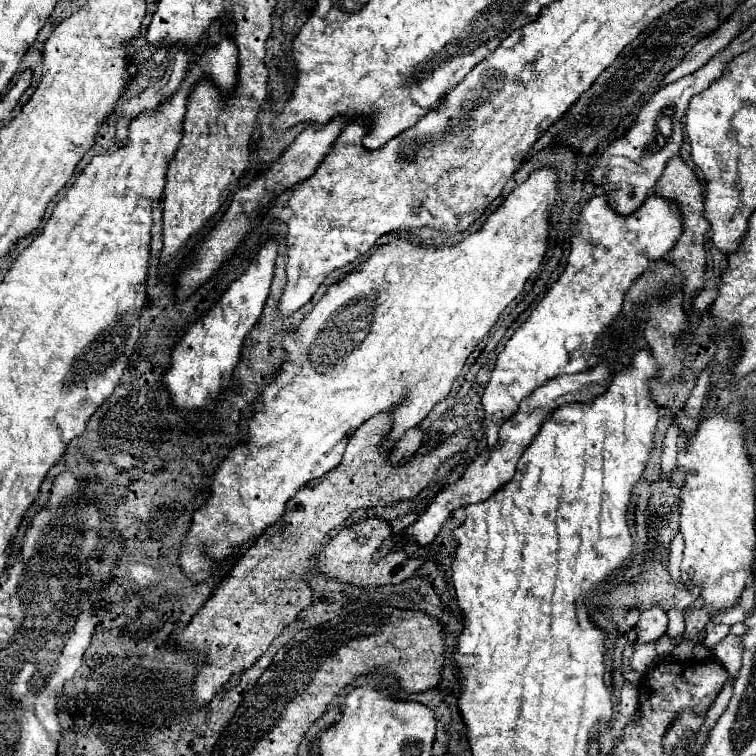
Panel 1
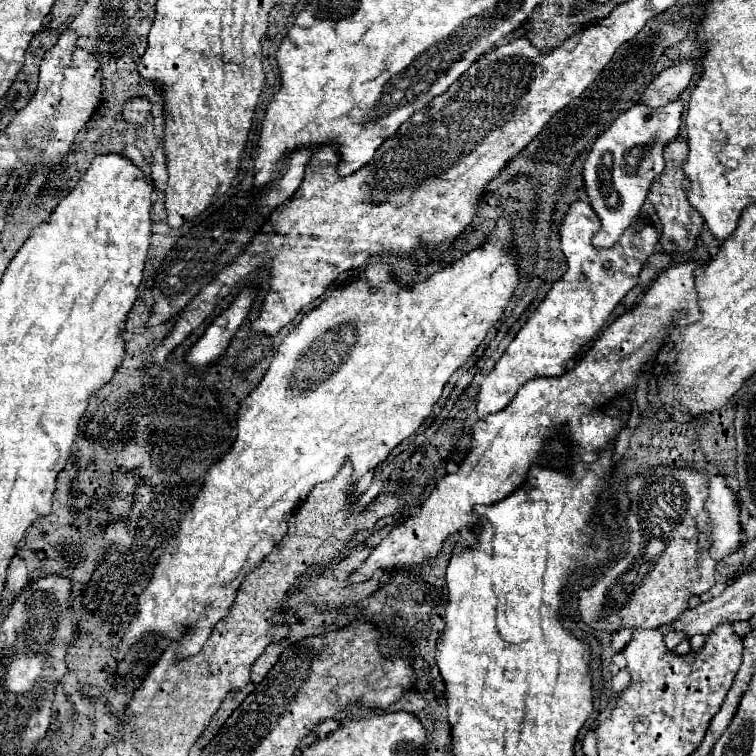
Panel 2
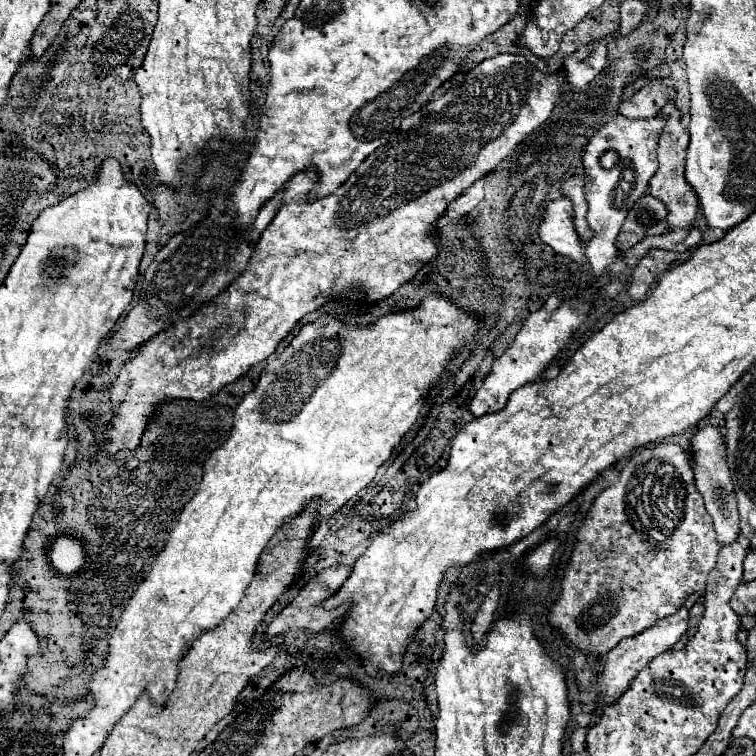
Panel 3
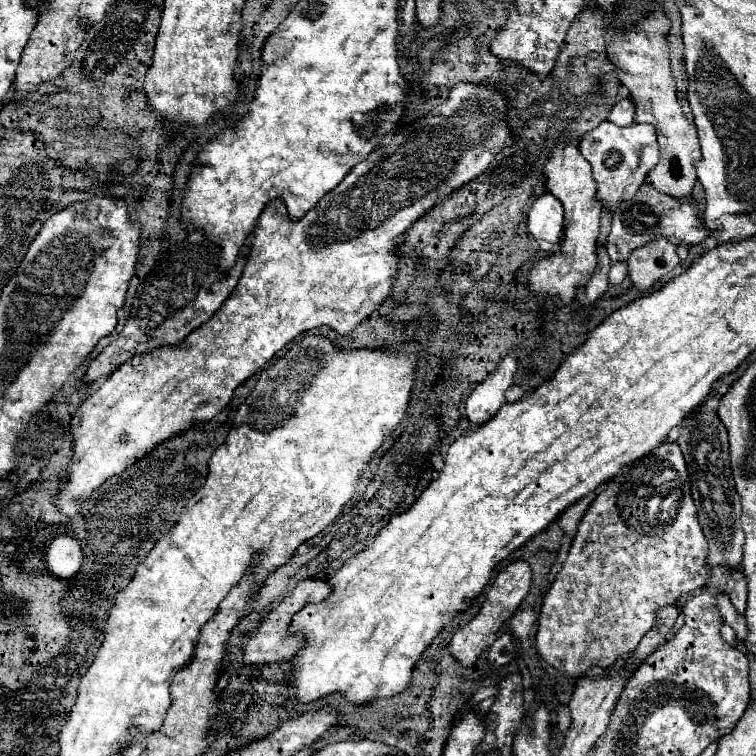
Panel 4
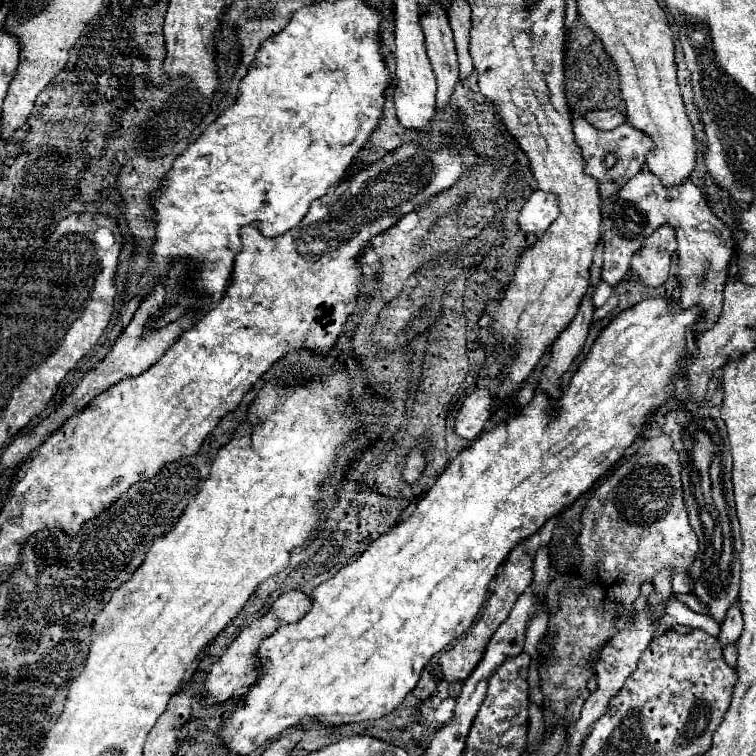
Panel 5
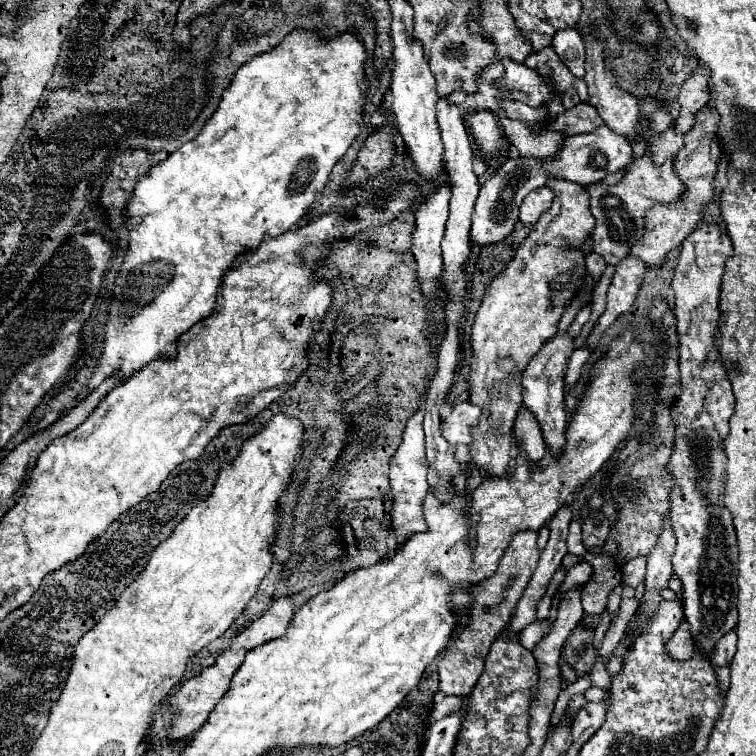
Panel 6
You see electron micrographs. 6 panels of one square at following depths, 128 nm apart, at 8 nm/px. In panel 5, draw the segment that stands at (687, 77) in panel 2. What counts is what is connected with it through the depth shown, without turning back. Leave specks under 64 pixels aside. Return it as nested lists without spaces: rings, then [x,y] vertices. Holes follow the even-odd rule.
[[[610,108],[610,110],[592,110],[590,114],[586,114],[586,120],[596,126],[596,128],[602,128],[602,130],[614,130],[616,126],[628,122],[626,114],[618,112],[616,108]]]

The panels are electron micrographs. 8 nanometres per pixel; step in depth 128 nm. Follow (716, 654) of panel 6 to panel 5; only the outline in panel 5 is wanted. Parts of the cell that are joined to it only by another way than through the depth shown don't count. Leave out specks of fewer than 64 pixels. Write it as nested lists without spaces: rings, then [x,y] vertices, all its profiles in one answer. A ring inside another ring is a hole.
[[[734,602],[728,612],[726,612],[726,618],[724,618],[724,624],[722,624],[722,632],[720,632],[720,644],[726,646],[728,642],[736,642],[740,638],[740,632],[742,632],[742,612],[740,612],[740,606],[738,602]]]

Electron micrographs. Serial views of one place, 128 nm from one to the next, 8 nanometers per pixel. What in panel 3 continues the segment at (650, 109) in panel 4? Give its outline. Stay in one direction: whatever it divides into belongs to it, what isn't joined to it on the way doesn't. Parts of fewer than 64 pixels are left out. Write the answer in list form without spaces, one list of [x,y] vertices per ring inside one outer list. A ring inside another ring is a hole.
[[[666,104],[660,112],[660,116],[668,116],[670,122],[666,122],[662,134],[660,134],[660,142],[658,142],[658,162],[660,168],[656,170],[656,174],[652,176],[650,184],[648,184],[648,194],[658,198],[660,202],[664,202],[668,216],[668,228],[670,230],[690,230],[694,228],[694,220],[698,216],[698,200],[696,194],[688,188],[686,180],[684,180],[684,150],[690,142],[688,130],[680,126],[680,112],[676,110],[674,104]]]

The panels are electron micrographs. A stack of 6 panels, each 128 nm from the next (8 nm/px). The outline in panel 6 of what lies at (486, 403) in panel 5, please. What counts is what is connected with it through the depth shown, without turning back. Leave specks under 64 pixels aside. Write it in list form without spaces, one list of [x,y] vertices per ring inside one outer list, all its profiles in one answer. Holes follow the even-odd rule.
[[[464,400],[452,408],[452,412],[442,420],[442,434],[450,444],[470,444],[472,430],[480,420],[480,408]]]

